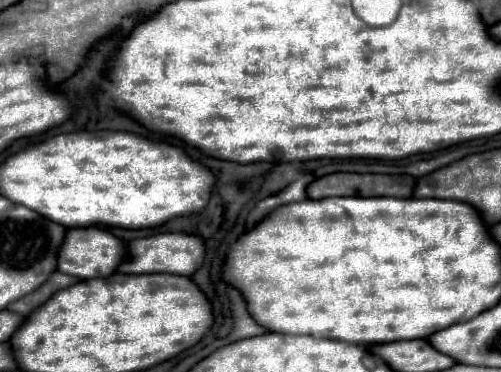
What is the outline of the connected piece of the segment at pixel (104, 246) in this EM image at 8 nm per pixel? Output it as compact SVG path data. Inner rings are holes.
M69 228L59 252L57 252L57 270L63 274L77 276L81 280L101 278L115 272L115 266L123 260L123 240L115 238L111 232L101 228Z

